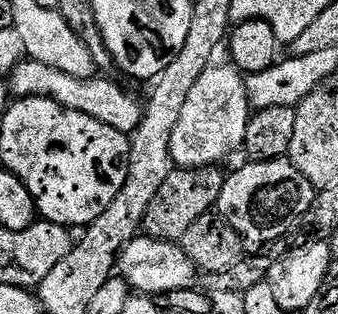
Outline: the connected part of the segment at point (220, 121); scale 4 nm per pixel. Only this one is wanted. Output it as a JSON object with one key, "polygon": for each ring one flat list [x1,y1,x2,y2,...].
{"polygon":[[210,65,195,81,191,93,187,93,187,101,183,105,183,117,179,117,179,125,175,125,175,133,171,133,171,157,174,164,181,169,192,169,195,167,216,167,224,164,228,155,240,152,245,146,245,134,251,114,249,94,245,88,246,76,232,65,217,67]]}

